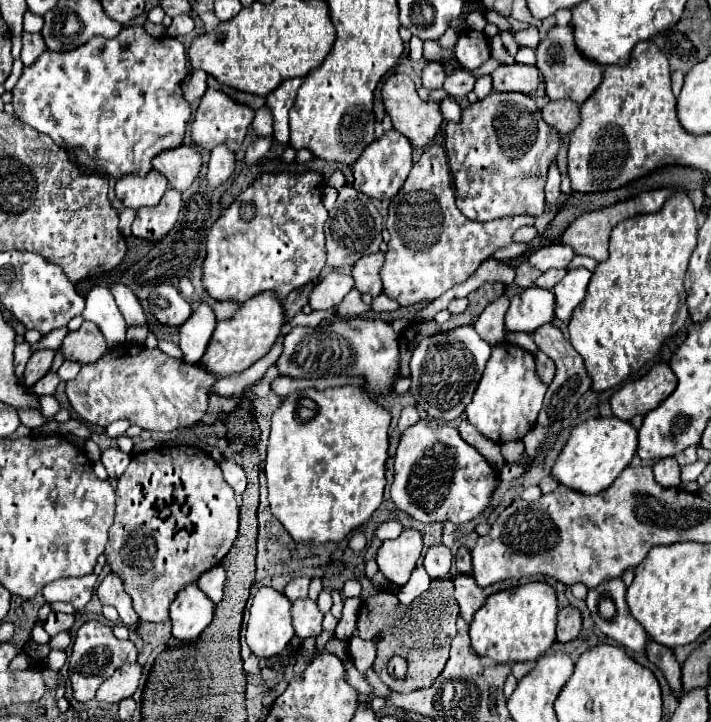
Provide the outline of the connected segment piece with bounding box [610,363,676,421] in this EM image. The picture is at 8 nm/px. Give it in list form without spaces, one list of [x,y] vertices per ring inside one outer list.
[[[656,363],[646,377],[618,389],[612,395],[610,405],[618,419],[630,421],[634,415],[650,413],[672,393],[672,389],[676,389],[676,375],[672,373],[670,365]]]

